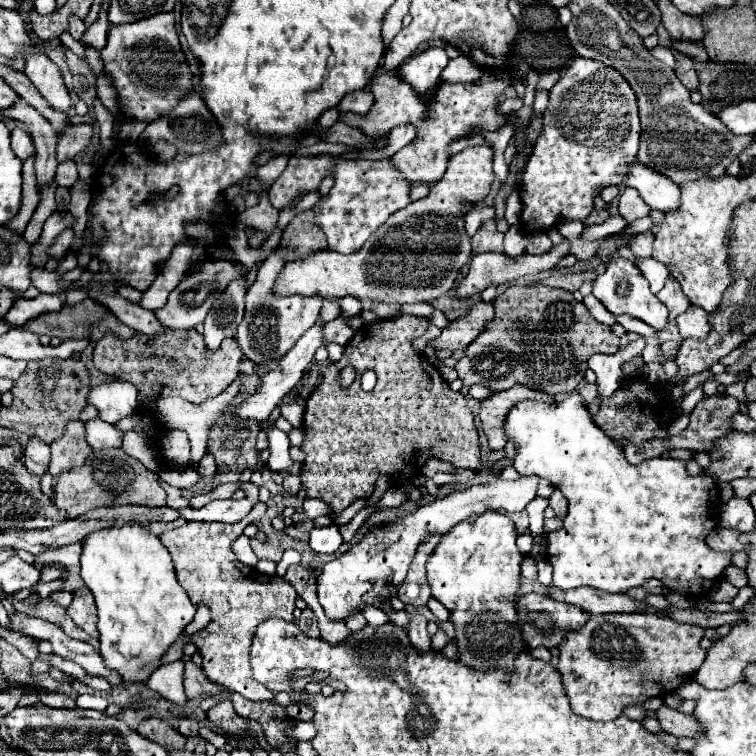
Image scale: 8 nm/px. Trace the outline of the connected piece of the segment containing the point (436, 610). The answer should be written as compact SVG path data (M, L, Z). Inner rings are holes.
M430 598L430 600L428 600L428 608L430 608L432 614L438 618L436 622L444 622L444 620L448 620L448 616L450 616L450 610L444 608L436 598Z

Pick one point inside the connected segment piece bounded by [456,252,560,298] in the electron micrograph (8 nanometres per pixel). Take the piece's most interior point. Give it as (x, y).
(488, 268)

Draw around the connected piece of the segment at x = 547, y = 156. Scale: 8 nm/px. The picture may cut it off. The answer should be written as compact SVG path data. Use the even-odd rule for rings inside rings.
M576 56L562 78L550 90L550 102L544 112L544 130L534 144L534 152L522 176L522 214L520 226L526 232L546 232L560 218L584 220L592 212L592 198L610 184L622 184L628 166L636 160L640 140L640 114L636 92L626 78L610 66L594 66L594 60Z

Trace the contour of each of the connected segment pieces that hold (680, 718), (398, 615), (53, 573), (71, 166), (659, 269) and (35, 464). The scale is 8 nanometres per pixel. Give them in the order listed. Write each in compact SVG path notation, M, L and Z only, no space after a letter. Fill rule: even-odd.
M662 704L656 710L656 720L660 722L660 728L674 734L674 736L698 736L698 722L694 720L694 716L686 716L680 714L678 710Z
M389 601L382 602L382 610L388 615L390 621L408 632L409 615L404 610L395 611Z
M44 566L42 574L40 574L40 582L50 582L50 580L58 580L66 576L66 570L56 568L56 566Z
M74 160L60 162L58 168L56 168L56 182L58 182L58 186L72 186L76 180L78 180L76 162Z
M652 256L648 258L636 258L634 264L640 268L640 272L644 274L644 278L650 282L650 288L654 294L658 294L664 286L664 280L668 278L668 270L664 268L664 264L660 264L658 260L654 260Z
M30 436L26 448L24 448L24 466L34 472L36 476L42 476L48 470L50 464L50 446L42 440L38 440L38 436Z

